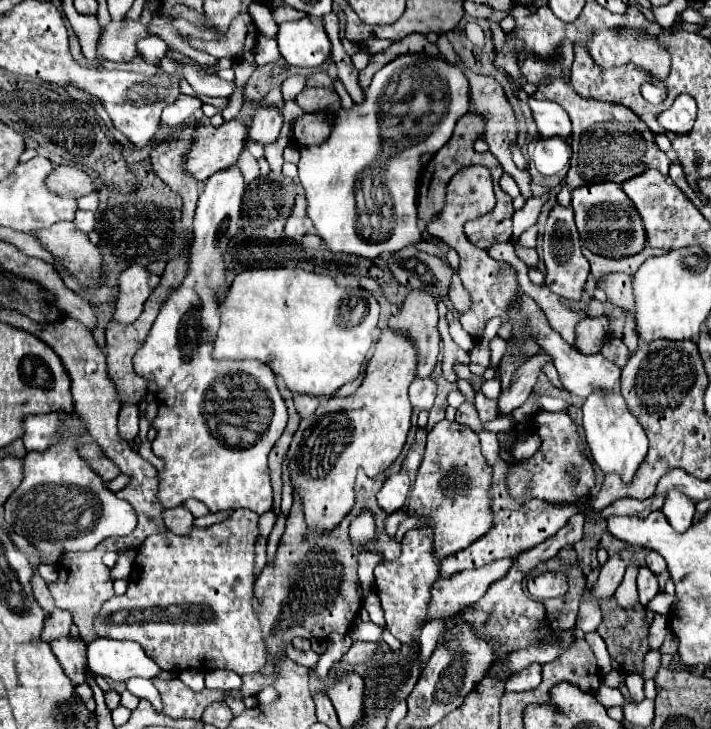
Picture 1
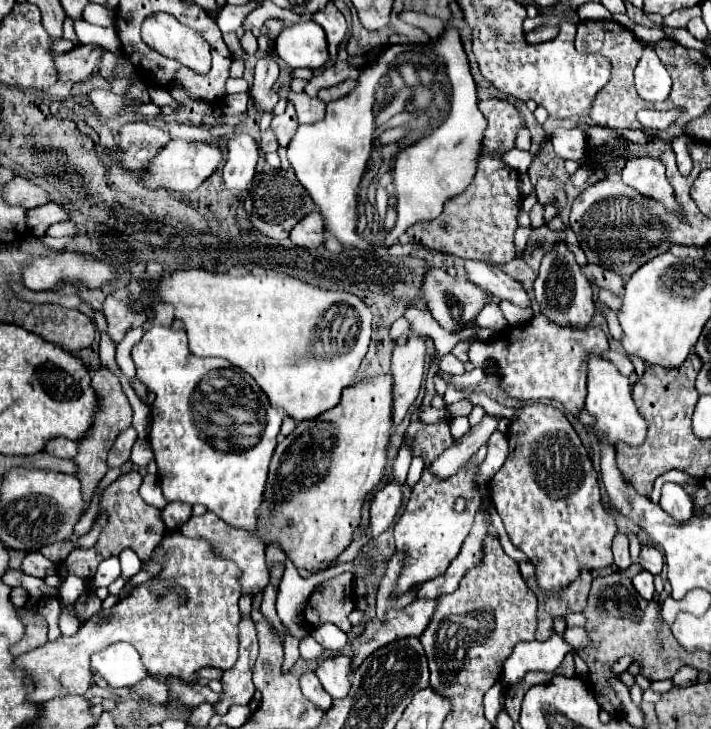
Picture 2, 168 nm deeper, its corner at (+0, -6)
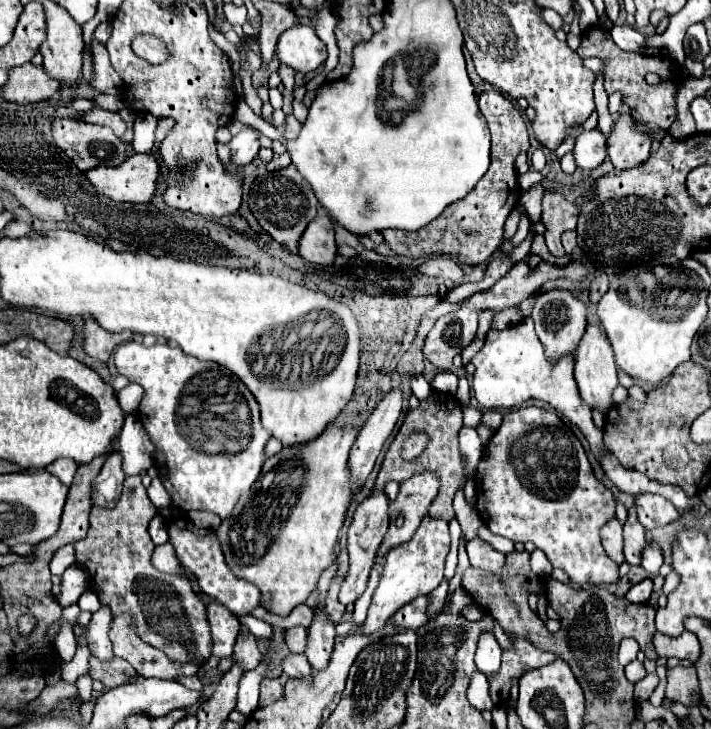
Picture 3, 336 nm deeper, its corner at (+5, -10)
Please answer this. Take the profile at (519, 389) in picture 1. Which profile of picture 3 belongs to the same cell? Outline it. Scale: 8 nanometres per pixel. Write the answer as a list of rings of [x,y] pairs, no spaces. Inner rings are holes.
[[[429,472],[415,474],[413,478],[409,478],[401,484],[399,496],[395,498],[395,502],[389,504],[391,526],[389,526],[389,532],[385,534],[385,540],[379,546],[377,556],[385,556],[395,546],[401,546],[401,544],[409,542],[409,538],[413,538],[417,526],[421,524],[423,514],[427,514],[427,508],[437,494],[437,488],[439,488],[437,474],[429,474]],[[399,514],[403,516],[401,528],[395,526],[395,518]]]

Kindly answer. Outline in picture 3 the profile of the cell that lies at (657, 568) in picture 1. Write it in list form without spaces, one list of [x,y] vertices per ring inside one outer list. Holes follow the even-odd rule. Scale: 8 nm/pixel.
[[[633,506],[627,510],[627,520],[623,528],[623,554],[631,566],[639,566],[641,550],[645,548],[645,528],[637,522],[637,510]]]

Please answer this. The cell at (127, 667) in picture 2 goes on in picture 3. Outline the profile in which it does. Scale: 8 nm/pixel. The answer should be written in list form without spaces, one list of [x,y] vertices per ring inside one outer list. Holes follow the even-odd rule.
[[[99,608],[89,626],[85,628],[85,638],[87,638],[87,646],[91,650],[93,656],[101,658],[101,660],[111,660],[115,654],[111,650],[111,640],[109,640],[109,630],[111,630],[111,610],[109,608]]]

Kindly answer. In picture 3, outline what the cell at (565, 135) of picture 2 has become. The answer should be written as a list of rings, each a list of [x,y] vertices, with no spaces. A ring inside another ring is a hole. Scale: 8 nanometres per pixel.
[[[595,128],[591,132],[583,132],[573,148],[577,166],[581,170],[593,170],[597,166],[603,164],[603,160],[607,158],[607,150],[605,150],[605,134]]]

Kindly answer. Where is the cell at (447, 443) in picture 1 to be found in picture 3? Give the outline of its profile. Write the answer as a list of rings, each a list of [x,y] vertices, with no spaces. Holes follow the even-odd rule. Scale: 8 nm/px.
[[[425,516],[421,520],[421,526],[417,528],[415,536],[409,542],[405,542],[405,546],[397,546],[387,554],[387,562],[381,572],[379,584],[373,592],[367,618],[361,624],[361,632],[363,634],[379,632],[385,626],[385,622],[401,606],[409,604],[417,596],[423,596],[423,594],[429,594],[431,590],[435,590],[443,580],[443,566],[445,566],[445,558],[449,554],[449,546],[451,546],[451,536],[449,536],[447,522]]]

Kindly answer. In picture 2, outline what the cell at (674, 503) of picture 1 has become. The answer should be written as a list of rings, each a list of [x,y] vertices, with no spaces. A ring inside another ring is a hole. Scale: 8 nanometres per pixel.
[[[666,482],[662,486],[662,498],[660,498],[660,506],[664,512],[668,512],[674,520],[678,522],[686,522],[692,518],[694,514],[694,504],[692,498],[684,492],[682,486],[674,484],[674,482]]]

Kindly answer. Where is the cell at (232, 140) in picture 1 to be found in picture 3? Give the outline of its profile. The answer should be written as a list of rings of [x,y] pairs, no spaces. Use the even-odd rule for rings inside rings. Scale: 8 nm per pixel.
[[[133,154],[115,168],[97,166],[85,172],[91,186],[115,202],[143,204],[155,194],[159,162],[151,154]]]

